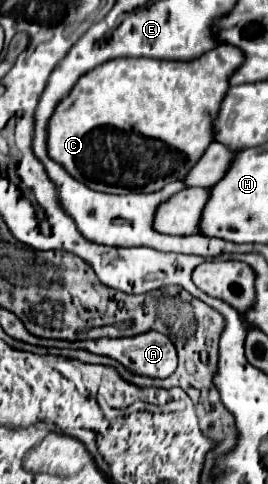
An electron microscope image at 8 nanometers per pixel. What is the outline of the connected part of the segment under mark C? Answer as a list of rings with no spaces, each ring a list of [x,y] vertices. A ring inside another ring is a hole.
[[[221,44],[201,58],[187,62],[167,62],[149,58],[109,60],[75,84],[49,120],[49,156],[89,188],[107,194],[157,192],[173,180],[185,180],[189,168],[197,164],[201,152],[213,142],[213,120],[221,100],[229,90],[229,76],[241,66],[241,48]]]

